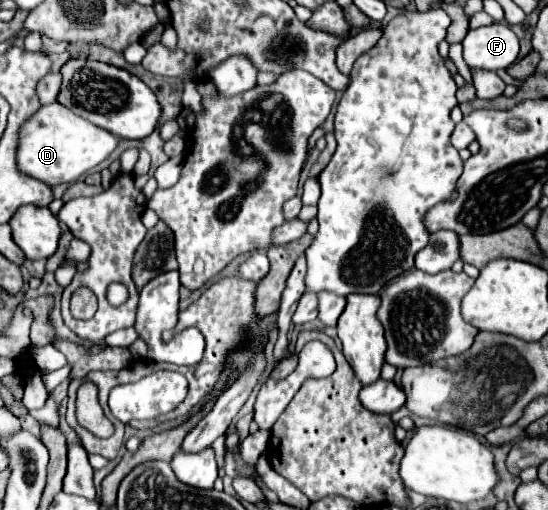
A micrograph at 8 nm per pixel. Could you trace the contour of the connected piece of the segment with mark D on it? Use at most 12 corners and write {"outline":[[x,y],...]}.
{"outline":[[58,102],[18,130],[16,166],[72,184],[118,138]]}

